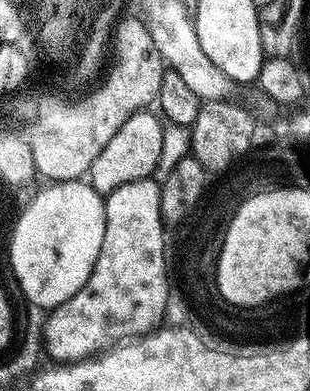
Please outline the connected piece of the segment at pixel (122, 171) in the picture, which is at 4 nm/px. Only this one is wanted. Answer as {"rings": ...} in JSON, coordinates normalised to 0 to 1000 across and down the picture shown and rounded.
{"rings":[[[458,276],[419,294],[394,322],[377,325],[371,348],[310,399],[281,442],[281,463],[316,496],[335,501],[397,471],[484,453],[519,404],[519,381],[532,373],[532,343],[519,335],[526,312],[490,279]]]}

